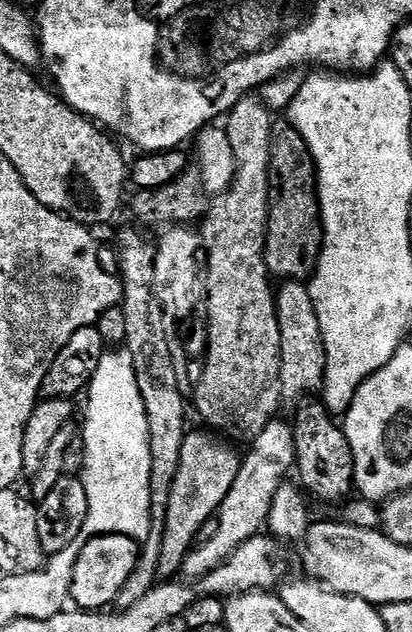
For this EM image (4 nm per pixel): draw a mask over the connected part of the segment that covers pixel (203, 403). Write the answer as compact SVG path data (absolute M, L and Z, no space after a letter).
M251 92L242 98L225 115L224 128L228 132L228 141L232 144L232 152L236 152L236 176L230 189L223 194L217 195L211 201L206 217L200 222L200 237L204 247L204 310L206 306L206 367L202 370L202 383L198 386L198 395L192 398L192 402L198 405L198 414L203 418L209 429L233 440L235 443L249 444L268 428L268 424L279 417L278 409L284 405L282 397L282 385L280 384L280 324L276 316L274 299L275 287L270 287L272 275L266 266L266 221L268 220L268 208L270 207L270 153L272 152L272 136L276 125L275 115L267 106L262 105L262 99L257 93Z

